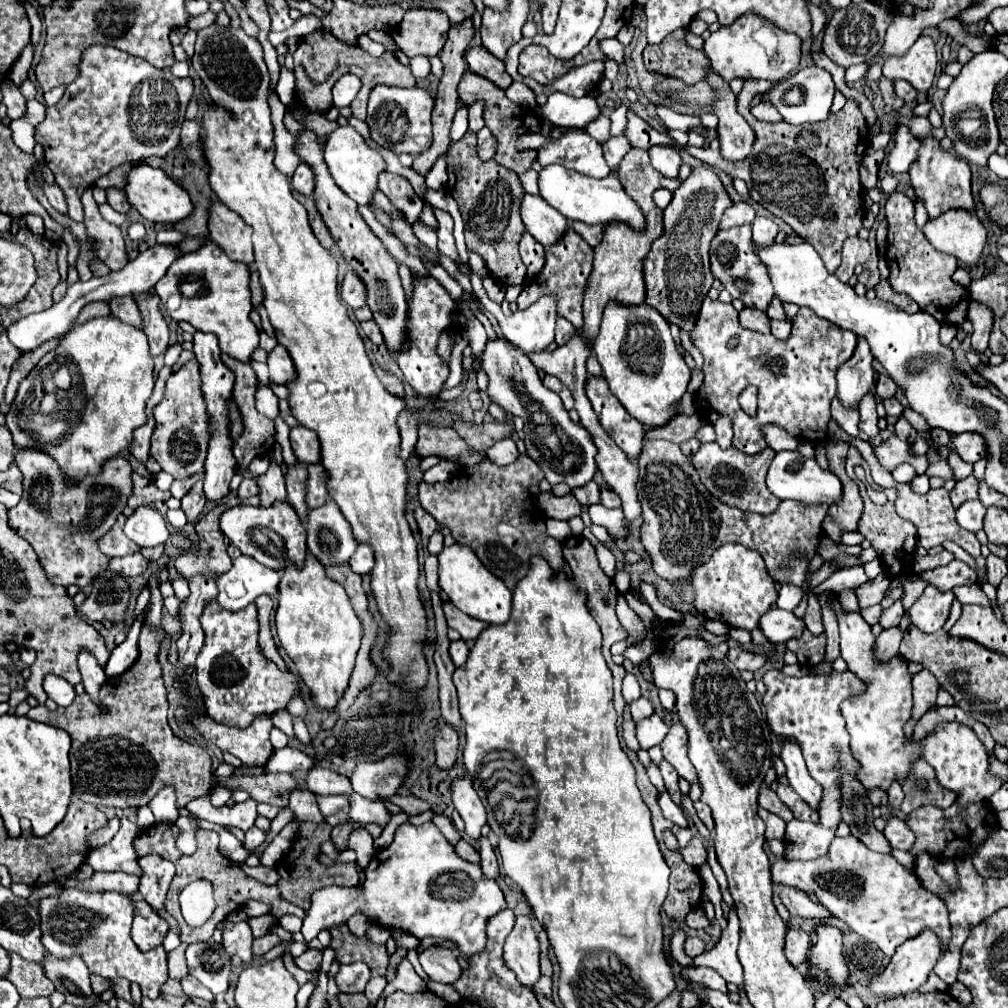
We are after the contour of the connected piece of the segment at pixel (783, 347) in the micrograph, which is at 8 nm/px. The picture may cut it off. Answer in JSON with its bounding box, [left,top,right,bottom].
[692,297,856,455]

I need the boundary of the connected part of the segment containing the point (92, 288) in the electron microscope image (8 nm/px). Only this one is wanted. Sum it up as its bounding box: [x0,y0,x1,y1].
[8,243,184,353]

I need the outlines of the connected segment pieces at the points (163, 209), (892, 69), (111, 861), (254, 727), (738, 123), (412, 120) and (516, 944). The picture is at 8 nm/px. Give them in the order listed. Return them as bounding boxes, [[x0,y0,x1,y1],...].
[[126,165,194,223],[882,35,938,91],[86,817,142,875],[194,715,274,767],[706,71,756,161],[366,85,434,155],[504,915,540,987]]

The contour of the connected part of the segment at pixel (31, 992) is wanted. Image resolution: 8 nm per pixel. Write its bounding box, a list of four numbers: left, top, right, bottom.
[6,953,54,997]

